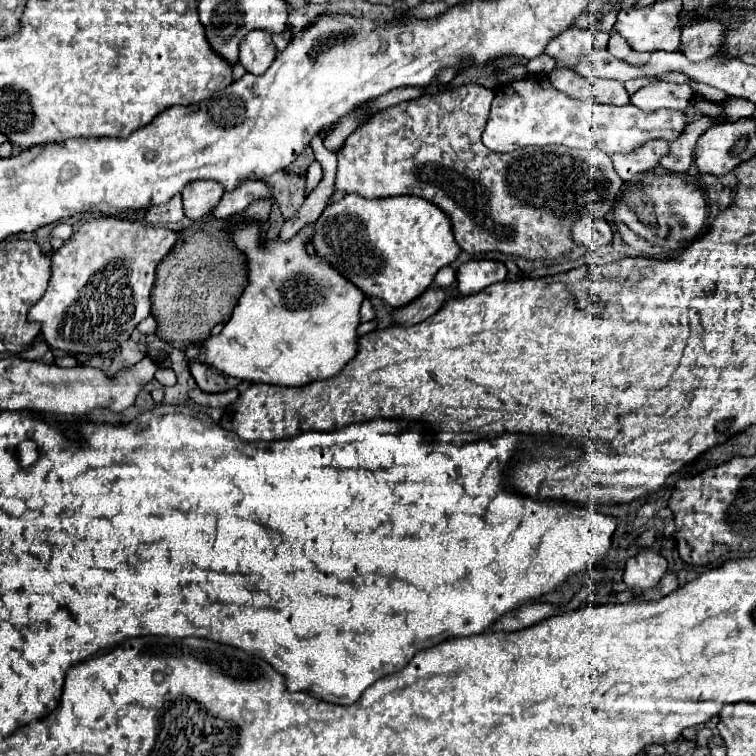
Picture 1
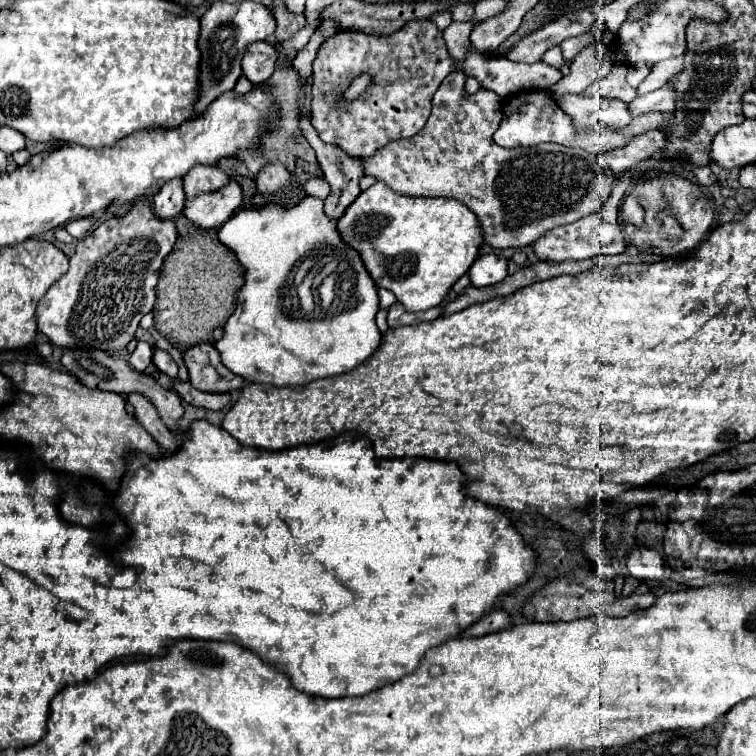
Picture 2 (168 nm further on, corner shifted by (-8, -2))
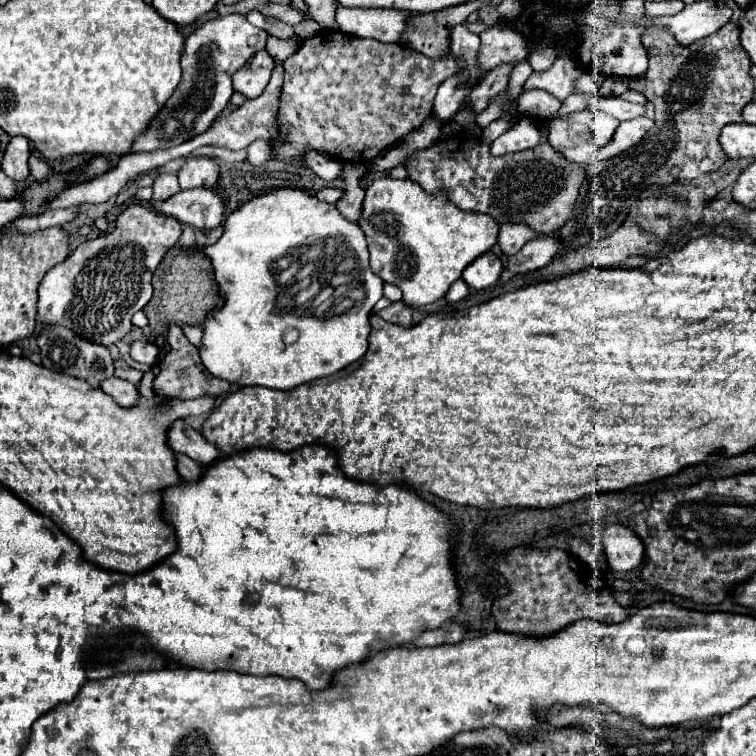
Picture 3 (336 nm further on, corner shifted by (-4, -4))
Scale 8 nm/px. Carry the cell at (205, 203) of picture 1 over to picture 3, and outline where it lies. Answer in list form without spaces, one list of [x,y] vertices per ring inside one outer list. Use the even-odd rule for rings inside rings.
[[[192,156],[186,158],[178,182],[182,188],[214,188],[218,182],[218,164],[210,156]]]

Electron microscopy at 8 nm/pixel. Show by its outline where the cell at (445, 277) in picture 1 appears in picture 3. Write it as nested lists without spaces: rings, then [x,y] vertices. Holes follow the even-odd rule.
[[[458,280],[456,284],[452,284],[452,288],[448,290],[448,294],[446,294],[446,300],[448,302],[458,302],[458,300],[462,300],[462,298],[466,298],[468,296],[468,286],[464,284],[464,280]]]

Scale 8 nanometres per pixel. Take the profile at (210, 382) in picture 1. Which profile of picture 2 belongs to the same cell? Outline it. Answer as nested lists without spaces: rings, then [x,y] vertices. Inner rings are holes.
[[[198,344],[184,352],[190,372],[190,384],[202,392],[234,392],[244,380],[232,374],[220,360],[220,352],[212,344]]]

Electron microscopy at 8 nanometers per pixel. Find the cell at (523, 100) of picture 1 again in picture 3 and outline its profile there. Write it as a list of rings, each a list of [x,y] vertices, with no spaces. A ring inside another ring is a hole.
[[[520,116],[518,122],[510,130],[506,130],[502,136],[498,136],[492,142],[490,152],[494,156],[504,156],[508,152],[520,152],[520,150],[534,148],[540,142],[546,142],[546,138],[542,138],[536,120],[530,116]]]

